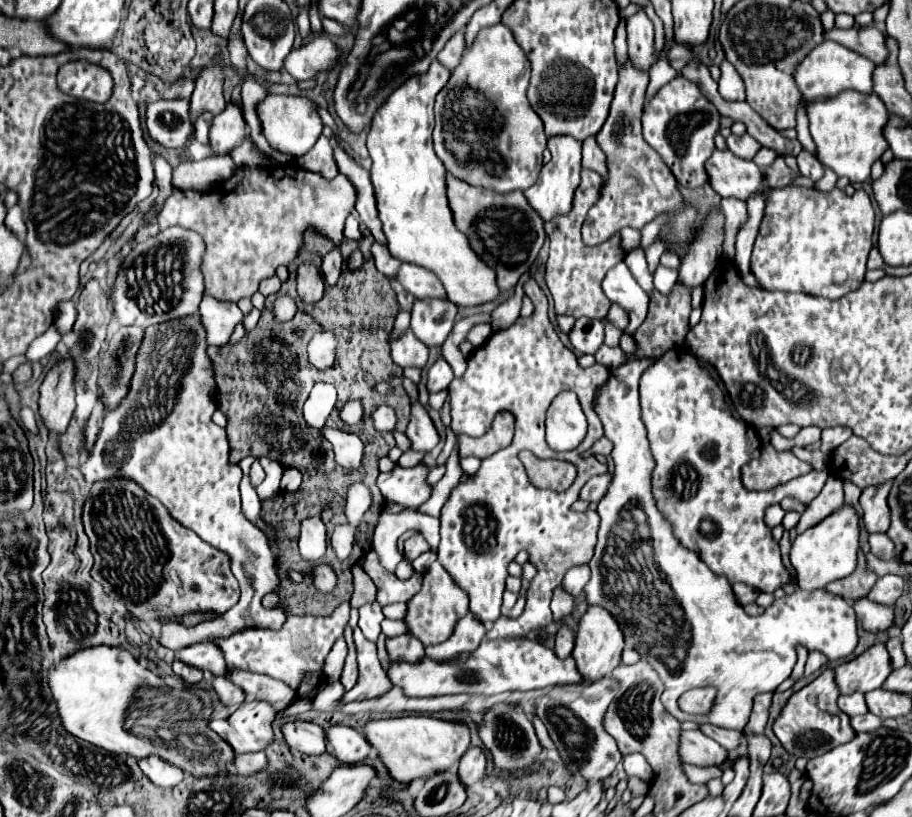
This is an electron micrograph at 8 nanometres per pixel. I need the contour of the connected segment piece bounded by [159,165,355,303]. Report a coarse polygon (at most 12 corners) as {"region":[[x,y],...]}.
{"region":[[239,167],[175,189],[159,229],[205,243],[203,295],[237,303],[315,229],[335,245],[347,177]]}

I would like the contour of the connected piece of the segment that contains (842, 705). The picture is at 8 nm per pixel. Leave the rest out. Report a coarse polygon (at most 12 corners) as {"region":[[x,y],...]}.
{"region":[[861,693],[841,695],[839,709],[849,715],[867,713]]}

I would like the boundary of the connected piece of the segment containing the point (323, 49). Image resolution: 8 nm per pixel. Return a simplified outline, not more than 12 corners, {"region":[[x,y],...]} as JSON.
{"region":[[325,37],[287,55],[295,81],[329,71],[339,49]]}

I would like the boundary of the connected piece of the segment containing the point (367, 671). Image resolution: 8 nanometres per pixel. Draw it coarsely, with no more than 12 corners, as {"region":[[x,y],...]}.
{"region":[[359,627],[359,679],[343,695],[343,703],[371,699],[391,689],[377,659],[375,643]]}

